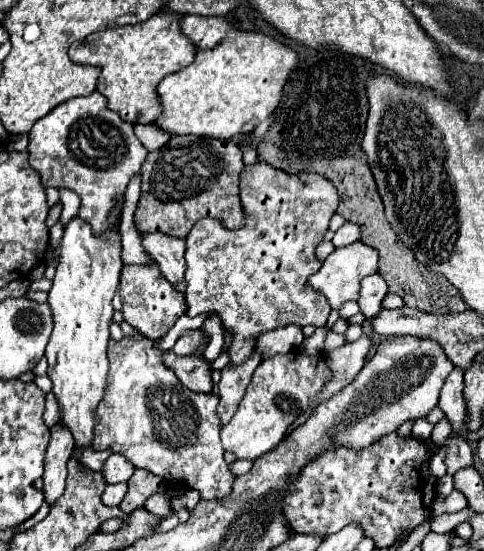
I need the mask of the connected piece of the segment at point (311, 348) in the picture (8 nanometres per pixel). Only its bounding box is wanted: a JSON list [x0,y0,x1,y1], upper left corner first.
[301,327,327,355]

